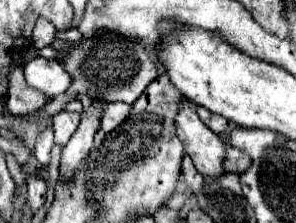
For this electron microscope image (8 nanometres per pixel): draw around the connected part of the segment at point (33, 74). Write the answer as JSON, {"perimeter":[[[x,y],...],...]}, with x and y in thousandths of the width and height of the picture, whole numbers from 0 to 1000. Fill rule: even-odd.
{"perimeter":[[[122,256],[81,291],[81,345],[95,390],[142,408],[155,435],[189,435],[236,390],[236,345],[216,327],[209,291],[189,265]]]}

